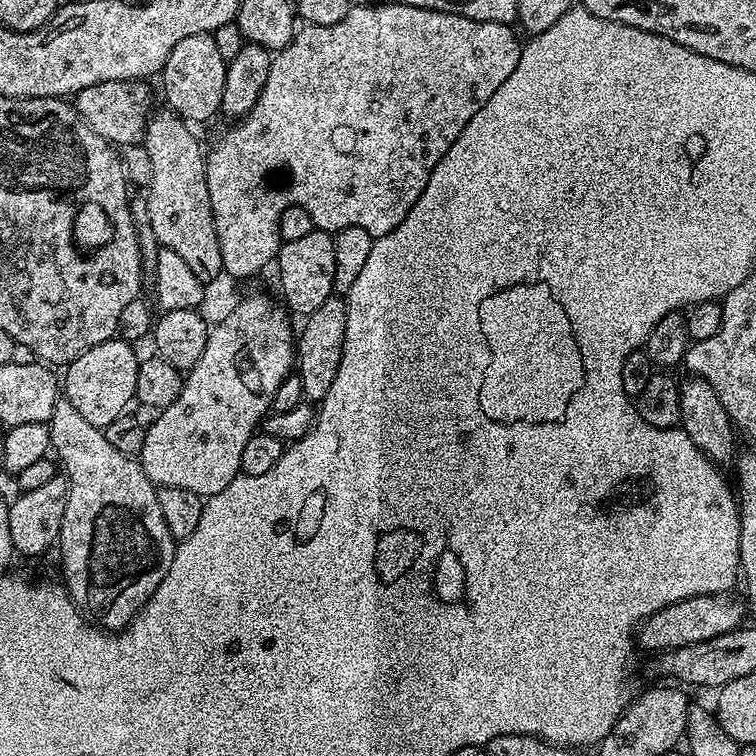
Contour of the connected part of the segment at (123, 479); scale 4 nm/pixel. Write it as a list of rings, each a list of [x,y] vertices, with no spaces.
[[[61,398],[56,401],[54,414],[47,425],[48,433],[52,439],[51,451],[54,453],[57,461],[61,462],[61,460],[64,460],[65,470],[63,468],[63,471],[66,473],[68,482],[66,514],[62,514],[62,530],[58,541],[60,568],[64,571],[63,587],[66,589],[68,597],[75,602],[76,607],[84,613],[91,623],[103,628],[105,632],[120,632],[142,611],[145,602],[150,598],[150,594],[154,594],[154,590],[158,590],[162,578],[166,578],[166,570],[170,570],[170,562],[174,562],[177,541],[173,540],[170,530],[166,530],[166,522],[162,518],[162,506],[158,506],[158,489],[155,484],[150,482],[150,478],[146,478],[146,474],[142,470],[140,461],[136,456],[127,456],[122,454],[122,450],[117,450],[114,446],[110,446],[110,442],[106,442],[104,437],[104,430],[90,426],[90,422],[86,422],[86,418],[82,418],[82,414],[78,414],[78,410],[74,410],[74,406],[67,398]]]

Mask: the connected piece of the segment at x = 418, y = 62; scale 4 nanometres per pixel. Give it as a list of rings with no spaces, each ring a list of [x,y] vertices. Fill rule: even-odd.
[[[407,2],[352,7],[346,18],[342,18],[342,22],[334,22],[334,26],[309,24],[301,27],[292,41],[273,55],[270,75],[266,77],[266,86],[262,86],[262,94],[258,94],[258,102],[254,102],[252,109],[239,117],[233,123],[236,125],[206,152],[206,186],[210,190],[210,210],[214,214],[224,272],[244,280],[247,276],[258,275],[267,264],[269,267],[275,261],[282,243],[278,234],[278,218],[282,218],[282,210],[286,210],[286,206],[302,206],[302,210],[310,213],[313,225],[321,232],[335,234],[350,226],[362,226],[362,230],[366,230],[373,238],[390,234],[390,230],[394,230],[394,226],[398,226],[398,222],[410,214],[414,202],[418,202],[422,190],[426,190],[426,182],[434,166],[438,166],[446,150],[450,150],[470,118],[474,118],[474,114],[478,114],[478,110],[490,102],[490,94],[494,94],[494,90],[498,90],[498,86],[502,86],[502,82],[514,74],[522,47],[522,40],[516,37],[515,31],[517,29],[512,24],[478,22],[453,12],[410,6]]]

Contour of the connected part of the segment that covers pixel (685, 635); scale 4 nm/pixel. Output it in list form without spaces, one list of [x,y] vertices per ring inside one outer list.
[[[735,595],[695,596],[682,602],[674,602],[670,606],[662,606],[654,614],[650,614],[638,629],[638,644],[648,652],[659,654],[678,650],[682,646],[694,646],[698,642],[707,642],[710,638],[718,638],[718,634],[726,634],[730,630],[741,627],[745,623],[746,608],[735,600]]]

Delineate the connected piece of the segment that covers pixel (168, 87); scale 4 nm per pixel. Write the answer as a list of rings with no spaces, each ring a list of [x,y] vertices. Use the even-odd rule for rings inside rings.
[[[190,34],[190,38],[182,38],[174,50],[170,50],[170,58],[166,58],[166,66],[162,73],[164,79],[164,100],[169,109],[182,120],[208,120],[220,112],[222,102],[222,86],[226,86],[226,70],[228,61],[222,58],[218,45],[211,34]]]

